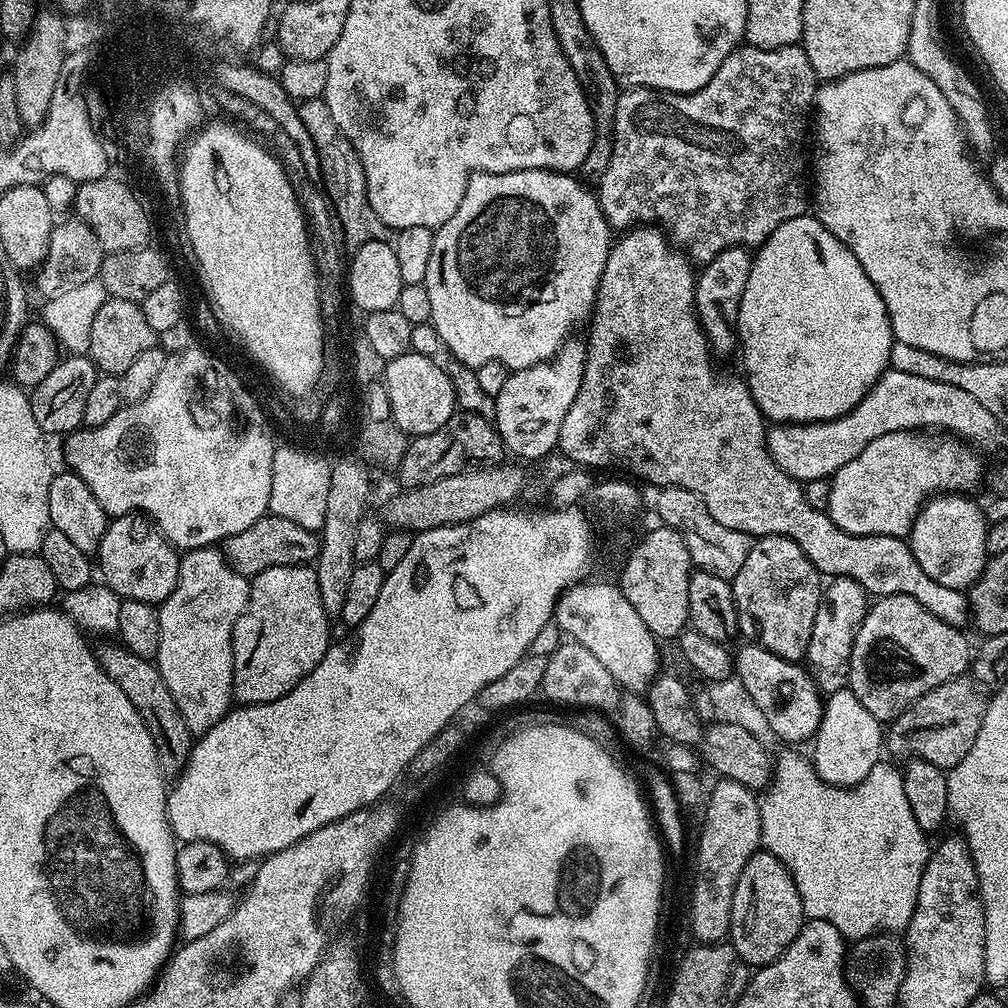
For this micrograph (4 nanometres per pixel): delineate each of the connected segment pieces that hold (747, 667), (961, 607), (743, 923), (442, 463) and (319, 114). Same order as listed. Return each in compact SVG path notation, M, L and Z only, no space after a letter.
M748 642L748 645L734 656L734 676L740 680L751 698L754 698L755 705L762 710L770 724L770 733L780 740L789 740L792 744L800 744L803 740L811 741L815 737L819 724L823 720L825 708L825 697L822 695L815 682L812 680L812 673L807 667L799 663L784 660L781 656L774 655L770 650L760 647L759 643Z
M633 226L623 233L620 241L613 243L608 249L606 266L600 275L600 285L596 291L596 306L592 309L590 325L592 329L586 335L586 362L584 363L584 373L582 374L582 386L578 386L578 398L574 398L574 406L566 410L566 418L562 418L562 430L560 431L559 451L564 451L576 466L583 466L585 469L597 470L596 468L625 468L628 472L633 472L635 479L649 480L655 486L682 486L690 490L690 494L698 494L710 510L710 515L716 521L722 522L722 526L730 526L730 530L742 530L746 535L753 538L761 536L785 536L790 538L810 558L810 562L817 572L828 578L845 576L854 582L858 582L864 591L873 597L893 596L902 594L922 602L930 614L942 618L950 626L961 630L967 629L970 624L970 609L968 607L968 597L961 589L941 586L934 582L922 566L918 566L918 558L914 558L911 547L899 536L855 536L846 534L834 523L827 512L814 510L810 502L806 502L801 481L788 476L781 468L775 464L768 453L768 437L766 435L766 417L758 410L754 398L750 394L747 383L739 375L716 377L716 368L712 365L714 353L706 334L700 325L700 316L696 313L696 281L697 273L692 273L694 268L693 261L675 244L671 243L669 237L656 226Z
M763 850L755 852L750 862L746 862L734 890L728 927L733 950L753 969L762 968L777 960L788 949L805 923L802 898L786 866L782 866L774 854Z
M471 414L461 415L448 421L446 426L434 430L434 434L415 437L405 447L398 463L400 480L405 489L420 488L442 478L450 478L473 466L499 464L505 459L506 449L495 427L485 417Z
M306 100L298 108L302 126L306 126L308 137L312 139L319 156L319 168L323 176L322 186L328 190L331 205L337 219L344 220L343 247L355 250L371 240L388 240L390 230L376 217L370 205L368 195L364 193L364 170L357 160L347 140L338 130L334 118L330 118L330 110L324 100Z

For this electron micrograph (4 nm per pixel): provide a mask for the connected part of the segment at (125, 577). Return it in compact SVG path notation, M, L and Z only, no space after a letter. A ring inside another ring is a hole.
M147 515L117 516L109 523L106 534L100 539L98 572L104 575L101 576L103 583L124 600L159 605L172 593L178 582L180 557L181 553Z

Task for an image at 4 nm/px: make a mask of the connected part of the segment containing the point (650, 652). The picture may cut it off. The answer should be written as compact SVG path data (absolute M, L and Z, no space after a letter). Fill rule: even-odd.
M581 582L568 589L556 601L554 621L561 633L568 632L575 643L586 646L625 692L647 693L648 685L655 680L660 668L660 648L657 637L638 618L634 606L626 602L626 594L615 583L592 584Z

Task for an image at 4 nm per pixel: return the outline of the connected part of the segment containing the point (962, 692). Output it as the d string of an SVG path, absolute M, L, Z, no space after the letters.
M957 678L942 682L942 686L934 686L934 690L922 694L922 698L915 700L891 721L886 732L887 751L896 756L912 752L908 754L915 759L925 760L945 770L962 762L970 746L974 746L974 738L978 738L978 730L982 726L986 700L980 695L981 689L968 678Z

